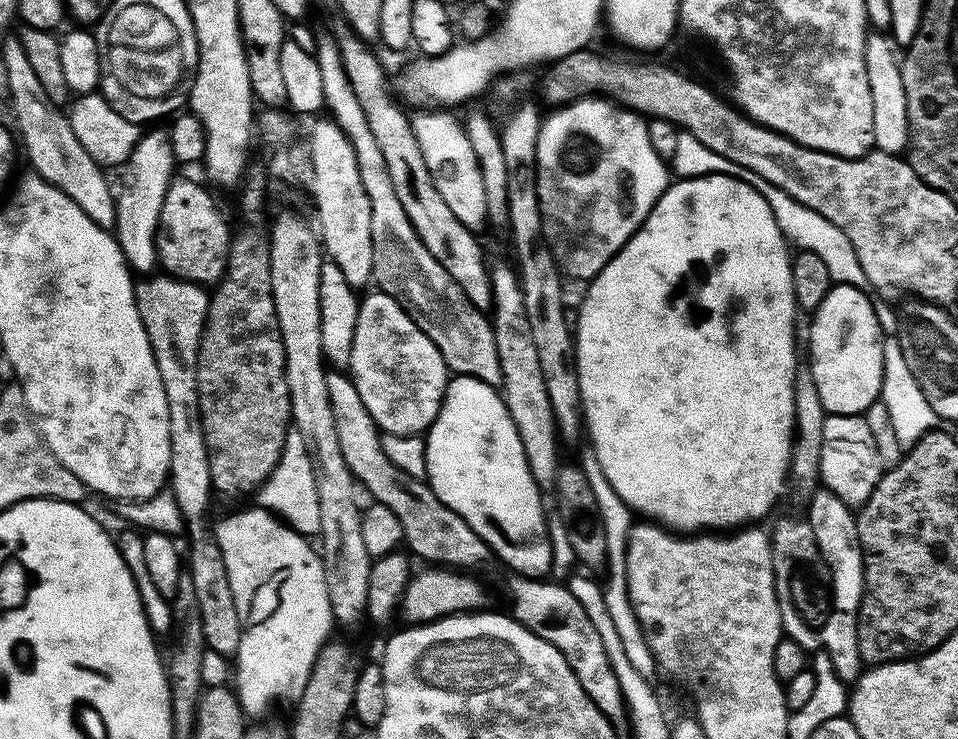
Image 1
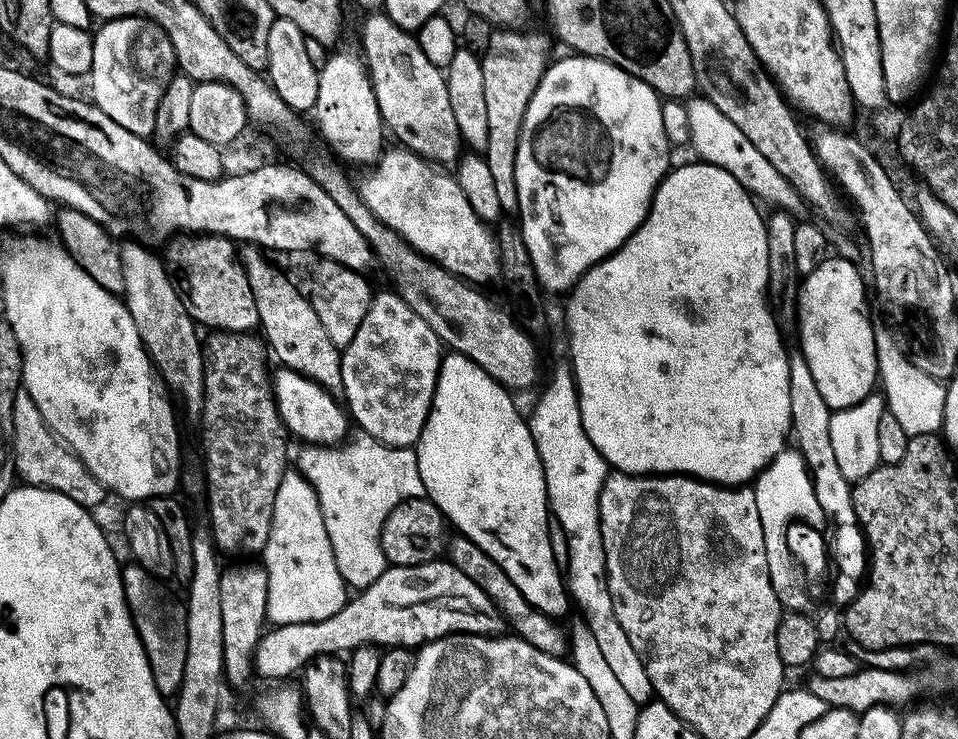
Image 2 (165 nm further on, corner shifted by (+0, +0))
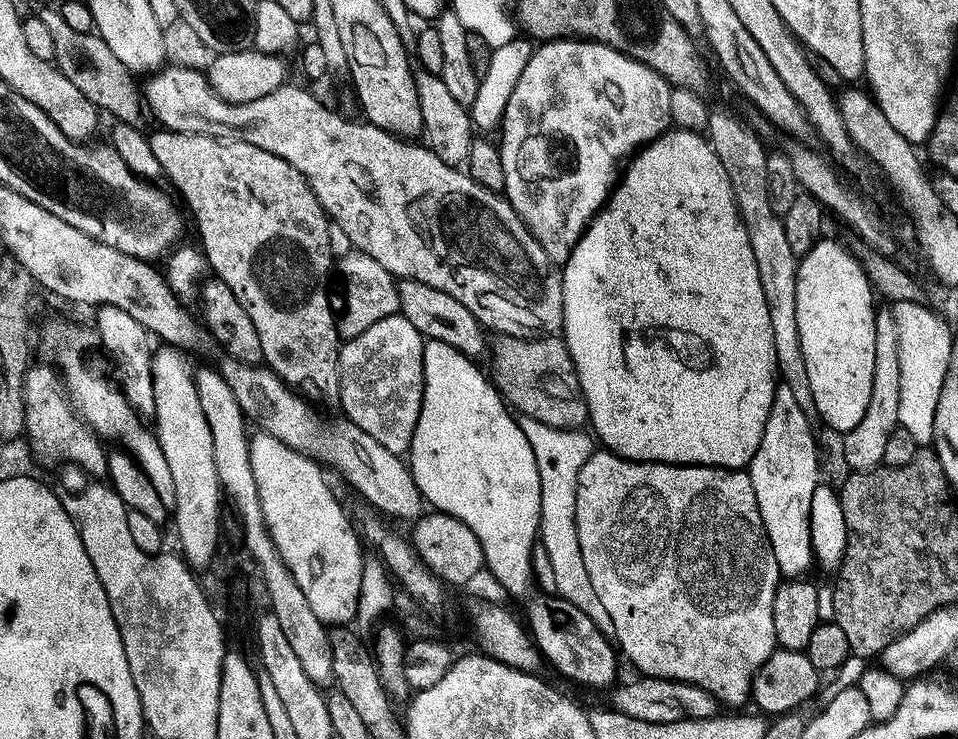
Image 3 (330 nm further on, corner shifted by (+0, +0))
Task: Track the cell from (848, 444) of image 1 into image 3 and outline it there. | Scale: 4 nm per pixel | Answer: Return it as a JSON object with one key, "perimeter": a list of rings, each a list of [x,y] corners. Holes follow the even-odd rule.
{"perimeter":[[[881,307],[876,313],[874,326],[874,386],[870,394],[870,406],[866,406],[866,414],[862,414],[862,422],[854,426],[854,430],[843,433],[844,460],[849,469],[857,472],[869,472],[872,468],[883,465],[886,454],[886,441],[898,427],[898,390],[902,382],[902,370],[898,367],[898,324],[891,307]]]}

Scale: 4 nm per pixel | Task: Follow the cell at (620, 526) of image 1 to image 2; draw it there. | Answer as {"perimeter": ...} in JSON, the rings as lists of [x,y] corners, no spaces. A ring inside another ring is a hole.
{"perimeter":[[[564,359],[554,368],[552,378],[539,398],[532,416],[527,417],[528,429],[540,455],[544,481],[548,491],[551,519],[564,535],[562,547],[568,551],[566,564],[566,587],[573,605],[580,607],[579,615],[588,623],[590,633],[598,642],[603,658],[611,673],[618,678],[619,685],[626,690],[637,706],[652,703],[652,683],[646,674],[642,658],[630,646],[626,630],[618,626],[614,606],[608,593],[608,579],[604,577],[604,553],[600,547],[600,488],[610,474],[604,455],[596,449],[594,442],[582,426],[580,399],[576,392],[572,365]]]}

